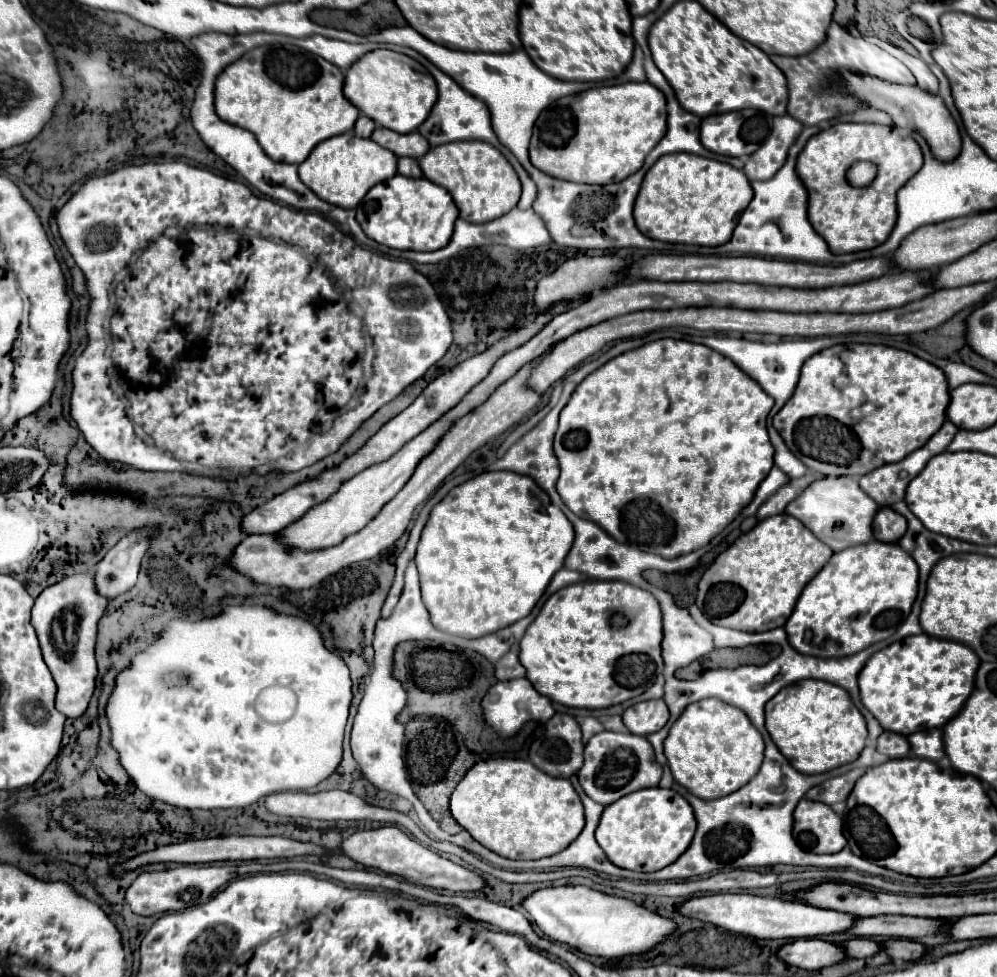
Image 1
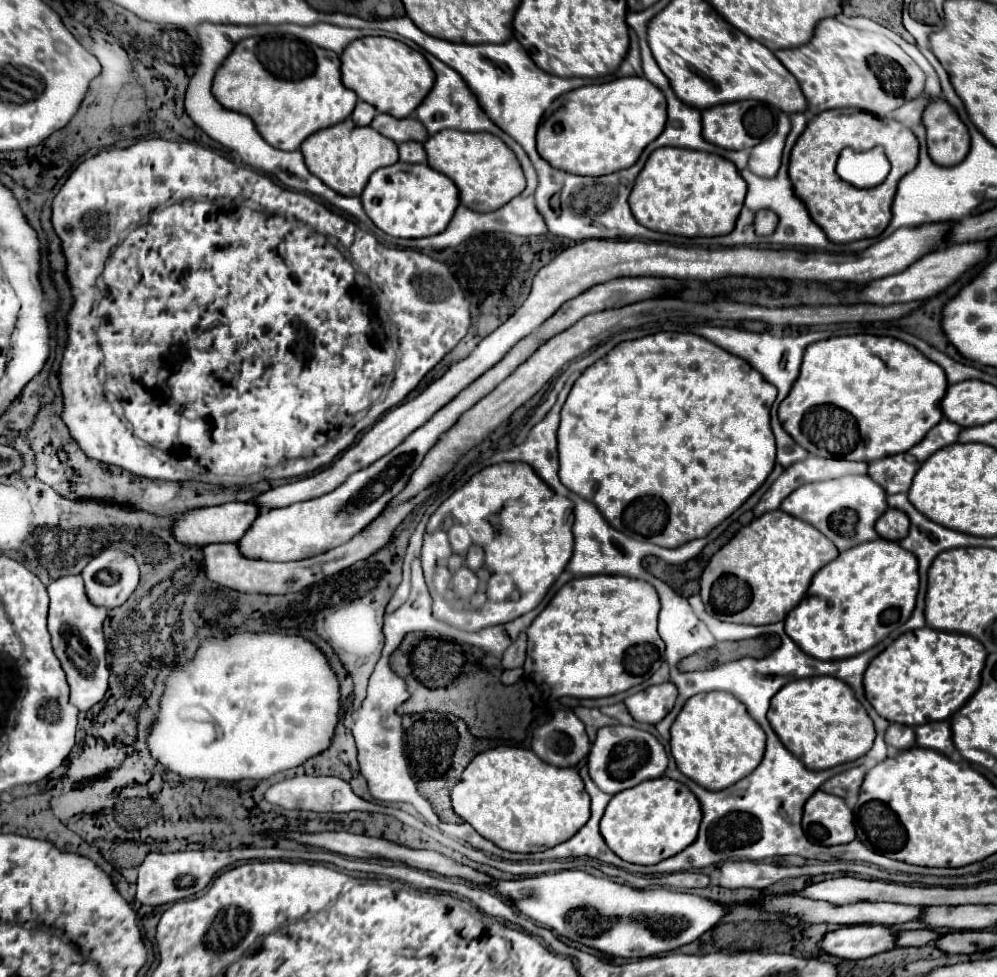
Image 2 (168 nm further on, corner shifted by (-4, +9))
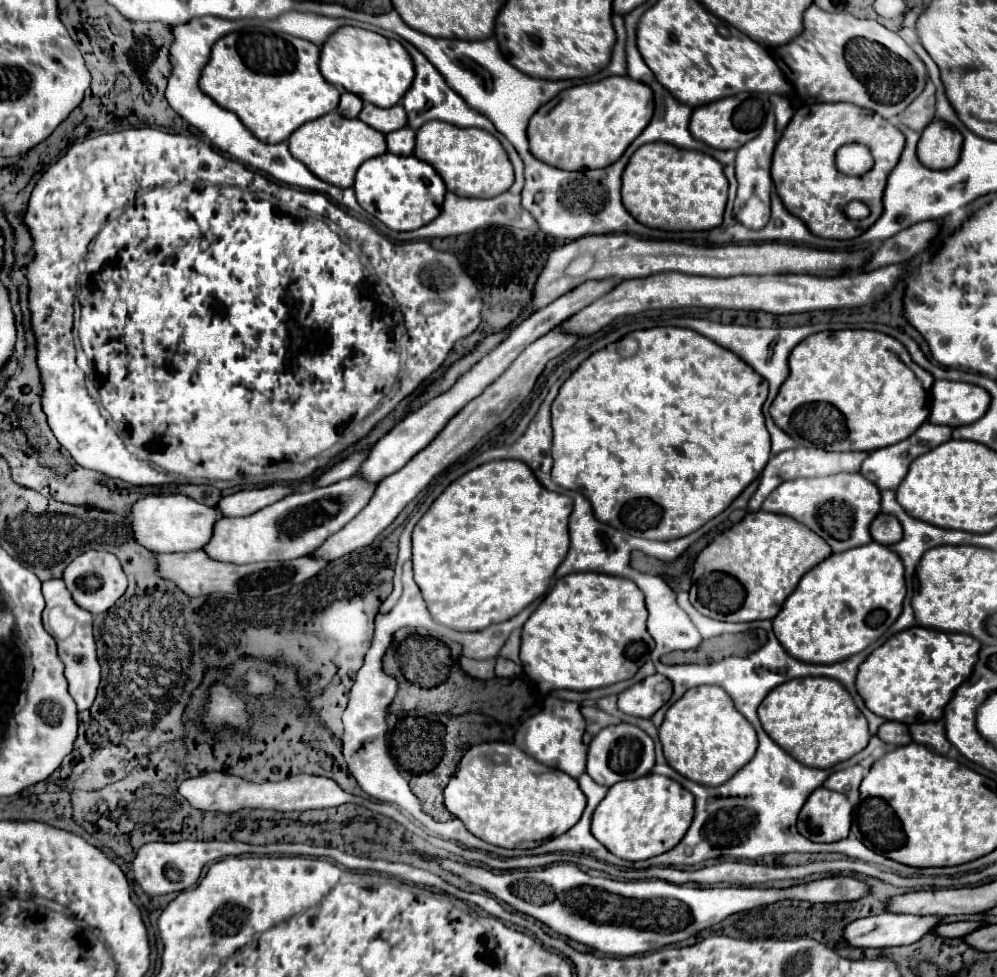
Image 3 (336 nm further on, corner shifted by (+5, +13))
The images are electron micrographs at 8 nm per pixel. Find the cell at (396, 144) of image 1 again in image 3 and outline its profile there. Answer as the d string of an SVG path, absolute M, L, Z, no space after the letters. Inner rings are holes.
M366 103L364 109L360 111L358 119L364 121L366 125L378 129L384 135L390 133L390 131L406 127L406 111L402 109L402 105L394 105L394 107L388 107L388 109L382 109L382 107Z

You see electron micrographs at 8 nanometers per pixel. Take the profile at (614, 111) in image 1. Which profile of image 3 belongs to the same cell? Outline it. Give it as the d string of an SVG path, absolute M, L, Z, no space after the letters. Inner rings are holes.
M606 77L596 83L582 83L570 89L564 89L554 99L544 103L530 119L528 123L528 143L530 153L564 171L582 171L582 169L598 169L612 165L624 149L642 133L642 129L650 123L650 117L654 113L654 97L648 85L642 85L640 81L634 81L630 77Z

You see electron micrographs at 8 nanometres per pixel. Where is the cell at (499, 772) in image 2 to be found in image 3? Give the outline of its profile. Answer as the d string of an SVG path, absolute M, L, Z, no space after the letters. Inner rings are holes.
M494 741L494 743L472 745L464 753L456 773L452 775L450 783L444 789L444 805L476 837L486 839L486 843L498 847L514 849L516 845L522 843L542 843L546 839L566 833L582 817L582 811L586 807L586 797L580 791L578 781L572 779L570 775L538 763L536 759L520 751L514 743Z

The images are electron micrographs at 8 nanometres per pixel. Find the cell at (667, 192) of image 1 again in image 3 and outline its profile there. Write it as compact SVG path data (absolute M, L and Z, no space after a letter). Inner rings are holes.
M646 143L628 161L622 173L622 203L636 221L650 229L662 231L706 231L722 223L722 213L728 199L728 181L722 165L700 151L680 149L670 143Z

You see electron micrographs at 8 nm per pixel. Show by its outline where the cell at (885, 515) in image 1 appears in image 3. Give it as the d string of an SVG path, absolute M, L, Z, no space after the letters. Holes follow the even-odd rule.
M880 513L870 525L870 533L872 533L872 539L876 543L892 545L898 539L902 539L902 525L898 523L898 519L894 515Z

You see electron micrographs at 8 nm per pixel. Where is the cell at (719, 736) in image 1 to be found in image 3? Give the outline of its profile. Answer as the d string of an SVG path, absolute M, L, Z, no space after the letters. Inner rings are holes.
M716 685L688 689L664 715L660 725L664 757L680 775L708 787L726 783L756 753L758 739L754 727L734 707L732 699Z

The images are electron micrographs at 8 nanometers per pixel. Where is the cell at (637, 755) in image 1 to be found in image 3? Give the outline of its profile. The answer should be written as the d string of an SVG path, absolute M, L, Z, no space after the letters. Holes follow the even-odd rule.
M628 723L610 725L602 729L590 743L588 749L588 767L586 773L600 785L612 787L618 781L624 779L638 779L642 775L648 775L654 767L654 741L640 729Z

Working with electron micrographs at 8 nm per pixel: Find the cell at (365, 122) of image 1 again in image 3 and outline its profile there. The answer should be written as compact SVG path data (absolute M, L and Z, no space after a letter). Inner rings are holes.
M342 93L340 105L338 105L338 113L348 117L348 119L354 119L362 111L362 105L364 103L362 103L362 99L358 95L354 95L354 93Z

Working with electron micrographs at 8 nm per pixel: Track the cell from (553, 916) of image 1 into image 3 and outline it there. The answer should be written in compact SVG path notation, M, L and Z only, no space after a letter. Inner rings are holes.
M438 859L442 867L480 885L496 899L512 905L516 911L536 917L556 933L598 949L608 955L628 957L642 955L664 945L680 943L702 929L710 929L732 913L768 905L780 899L804 899L810 903L842 903L860 899L868 891L862 881L852 877L826 877L808 885L790 889L698 889L674 885L668 881L616 881L606 877L590 877L572 863L552 865L538 871L512 871L492 873L480 867L470 867L452 859Z

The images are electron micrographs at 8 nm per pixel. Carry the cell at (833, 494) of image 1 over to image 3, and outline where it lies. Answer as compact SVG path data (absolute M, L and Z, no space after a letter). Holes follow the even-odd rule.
M840 473L822 479L794 479L774 489L774 493L770 493L762 503L762 509L800 521L820 535L834 553L842 553L872 541L870 523L880 513L880 489L860 473Z

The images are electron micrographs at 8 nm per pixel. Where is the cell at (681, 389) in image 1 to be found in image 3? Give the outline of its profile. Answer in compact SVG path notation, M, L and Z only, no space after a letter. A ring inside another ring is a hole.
M652 327L644 331L634 331L628 337L638 341L638 351L632 357L622 357L618 353L618 345L610 343L608 347L592 353L580 367L564 381L558 397L552 403L552 481L564 489L582 493L594 509L598 521L612 525L618 531L654 539L654 541L670 541L690 531L700 529L704 523L720 515L764 469L770 459L770 435L764 425L762 405L766 401L766 381L738 355L716 345L708 337L682 327Z

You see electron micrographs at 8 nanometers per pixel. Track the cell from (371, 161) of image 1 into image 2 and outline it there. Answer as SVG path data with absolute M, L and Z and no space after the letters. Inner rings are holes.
M345 119L333 127L327 127L319 133L313 133L303 145L301 153L305 157L307 169L315 173L325 185L341 195L361 195L371 173L395 165L399 161L395 141L387 141L381 133L375 133L371 127L357 127L351 119Z

